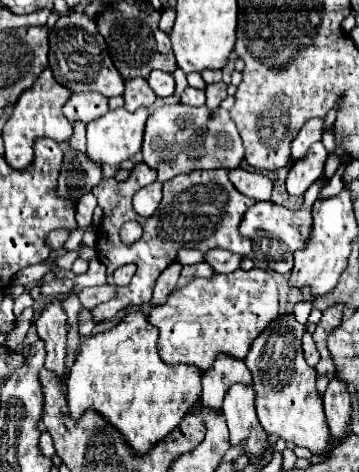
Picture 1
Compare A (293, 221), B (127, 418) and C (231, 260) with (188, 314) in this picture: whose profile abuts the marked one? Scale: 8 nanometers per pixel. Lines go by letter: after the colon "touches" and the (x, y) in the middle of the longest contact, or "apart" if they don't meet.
A: touches (264, 268)
B: touches (160, 355)
C: touches (227, 272)

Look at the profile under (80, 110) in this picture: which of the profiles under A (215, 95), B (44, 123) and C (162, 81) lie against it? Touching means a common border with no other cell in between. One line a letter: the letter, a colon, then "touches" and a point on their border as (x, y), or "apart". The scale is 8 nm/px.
A: apart
B: touches (64, 113)
C: apart

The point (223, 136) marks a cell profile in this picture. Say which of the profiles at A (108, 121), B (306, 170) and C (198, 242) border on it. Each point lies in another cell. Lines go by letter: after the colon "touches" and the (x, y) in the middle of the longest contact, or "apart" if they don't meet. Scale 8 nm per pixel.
A: touches (143, 132)
B: apart
C: touches (197, 170)

